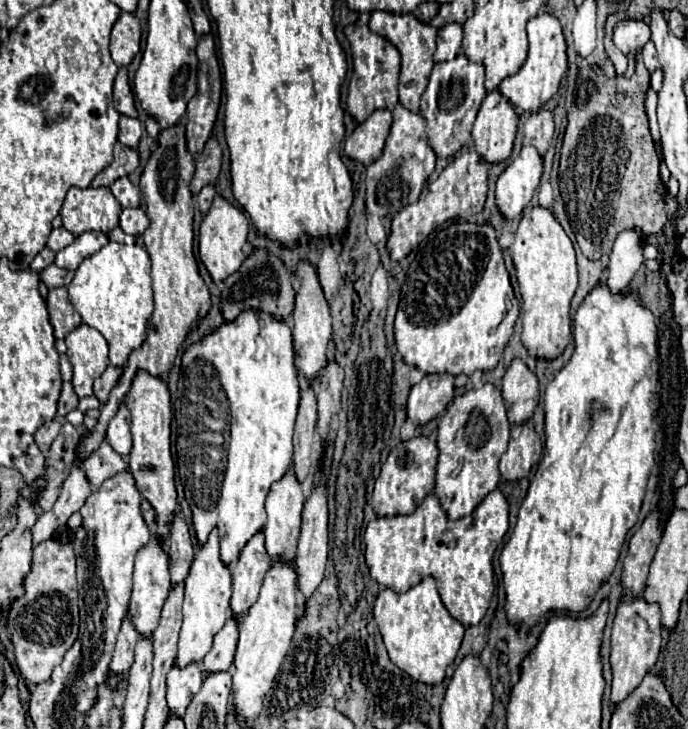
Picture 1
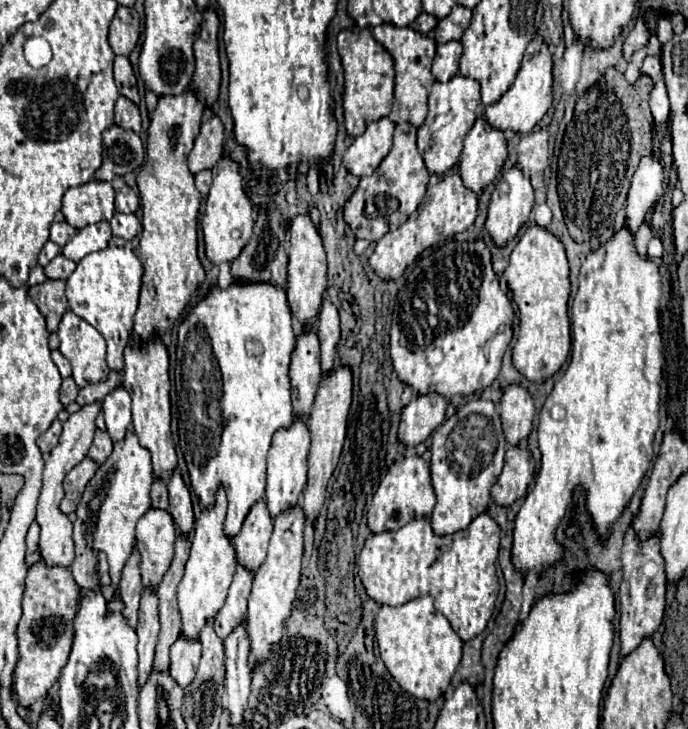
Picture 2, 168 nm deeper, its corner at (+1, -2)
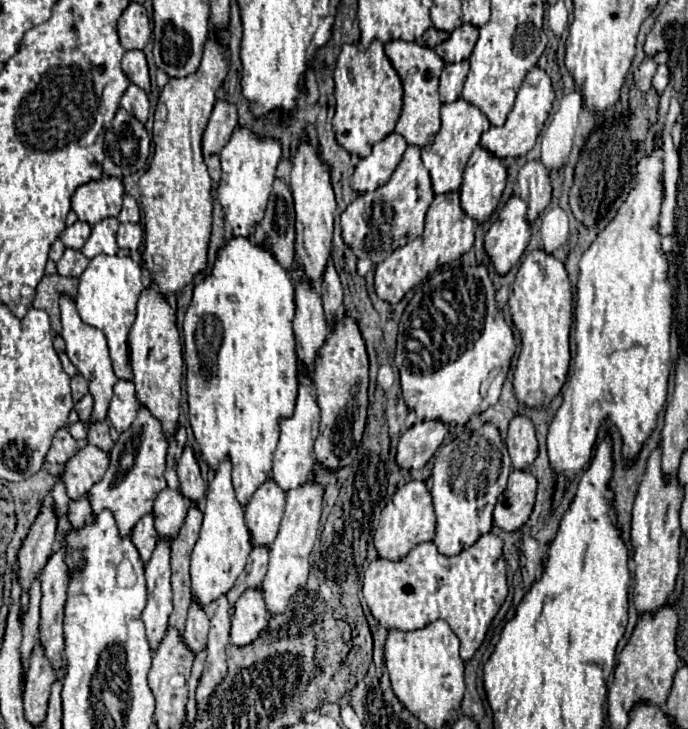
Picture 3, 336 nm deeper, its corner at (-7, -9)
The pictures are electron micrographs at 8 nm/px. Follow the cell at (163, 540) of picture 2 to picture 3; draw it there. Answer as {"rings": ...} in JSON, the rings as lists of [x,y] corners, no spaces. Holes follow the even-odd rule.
{"rings":[[[162,490],[154,502],[156,532],[160,540],[174,540],[184,524],[184,516],[190,508],[190,502],[178,490]]]}

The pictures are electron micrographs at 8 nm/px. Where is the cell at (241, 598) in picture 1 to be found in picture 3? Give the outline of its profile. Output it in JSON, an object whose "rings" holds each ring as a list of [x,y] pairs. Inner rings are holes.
{"rings":[[[264,482],[246,506],[244,518],[252,536],[252,546],[272,546],[284,514],[284,492],[272,482]]]}

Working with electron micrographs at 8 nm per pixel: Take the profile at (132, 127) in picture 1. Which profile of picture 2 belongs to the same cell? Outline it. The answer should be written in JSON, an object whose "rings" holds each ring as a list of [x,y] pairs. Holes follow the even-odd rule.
{"rings":[[[118,97],[116,101],[116,123],[124,129],[140,133],[140,111],[138,105],[132,103],[128,97]]]}

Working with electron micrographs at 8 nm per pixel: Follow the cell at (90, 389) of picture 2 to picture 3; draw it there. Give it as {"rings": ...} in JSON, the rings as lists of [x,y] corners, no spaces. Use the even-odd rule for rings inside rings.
{"rings":[[[86,394],[74,408],[76,408],[76,412],[78,412],[78,416],[80,416],[80,422],[86,422],[88,418],[90,418],[90,414],[92,414],[92,402],[94,402],[94,398],[90,396],[90,394]]]}

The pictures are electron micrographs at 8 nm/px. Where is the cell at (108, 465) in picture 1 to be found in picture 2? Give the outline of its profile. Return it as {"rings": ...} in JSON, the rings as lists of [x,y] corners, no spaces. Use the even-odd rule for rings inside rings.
{"rings":[[[96,429],[96,435],[94,435],[94,441],[92,441],[92,447],[88,451],[88,457],[92,457],[98,465],[106,461],[108,453],[112,453],[112,439],[108,437],[106,431],[100,431]]]}

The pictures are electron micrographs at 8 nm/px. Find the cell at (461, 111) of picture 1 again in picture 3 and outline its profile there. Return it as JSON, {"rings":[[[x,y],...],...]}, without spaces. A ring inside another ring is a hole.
{"rings":[[[464,98],[452,104],[442,104],[442,128],[436,134],[436,140],[422,148],[422,162],[432,176],[434,194],[446,194],[460,188],[466,162],[474,152],[474,148],[478,146],[482,132],[488,128],[490,128],[488,118],[474,104],[468,104]]]}

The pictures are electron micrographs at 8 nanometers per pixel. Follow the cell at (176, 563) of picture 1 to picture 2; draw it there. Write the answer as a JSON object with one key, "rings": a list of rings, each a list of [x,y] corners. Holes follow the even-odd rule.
{"rings":[[[178,469],[168,479],[168,493],[170,493],[170,513],[178,525],[178,531],[184,535],[192,533],[194,527],[194,513],[192,513],[192,497],[188,487],[182,481],[182,475]]]}

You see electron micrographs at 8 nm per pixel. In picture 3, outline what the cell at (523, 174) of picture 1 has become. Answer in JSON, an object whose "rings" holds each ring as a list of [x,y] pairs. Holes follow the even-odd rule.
{"rings":[[[510,196],[498,214],[498,220],[486,232],[484,248],[490,254],[498,274],[506,274],[520,260],[530,240],[530,222],[526,220],[526,212],[526,200]]]}

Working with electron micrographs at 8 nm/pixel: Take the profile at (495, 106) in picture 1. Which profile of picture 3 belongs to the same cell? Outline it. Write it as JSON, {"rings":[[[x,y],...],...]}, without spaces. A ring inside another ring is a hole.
{"rings":[[[478,144],[466,164],[464,182],[460,186],[462,210],[476,222],[486,222],[500,202],[506,176],[504,160]]]}

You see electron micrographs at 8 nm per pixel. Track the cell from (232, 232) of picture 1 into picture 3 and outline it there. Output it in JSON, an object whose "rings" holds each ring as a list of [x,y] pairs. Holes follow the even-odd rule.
{"rings":[[[236,128],[230,142],[220,152],[222,180],[218,186],[218,202],[224,212],[228,236],[250,238],[256,224],[264,218],[264,208],[274,184],[274,172],[282,158],[280,144],[274,140],[258,140],[250,130]]]}

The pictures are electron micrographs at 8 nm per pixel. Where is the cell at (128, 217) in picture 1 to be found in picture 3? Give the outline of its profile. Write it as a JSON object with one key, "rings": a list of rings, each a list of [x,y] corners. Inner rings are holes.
{"rings":[[[120,224],[118,228],[118,246],[128,250],[138,250],[142,242],[142,226],[140,224]]]}

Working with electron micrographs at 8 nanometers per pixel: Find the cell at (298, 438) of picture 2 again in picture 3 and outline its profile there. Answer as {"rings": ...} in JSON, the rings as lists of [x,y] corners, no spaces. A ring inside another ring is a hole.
{"rings":[[[306,374],[298,376],[298,400],[296,410],[290,418],[280,420],[280,442],[274,452],[274,468],[272,468],[272,480],[280,484],[284,492],[292,488],[300,488],[312,480],[314,472],[314,456],[312,448],[318,436],[318,422],[320,422],[320,408],[316,404],[316,398],[312,396],[312,380]]]}

